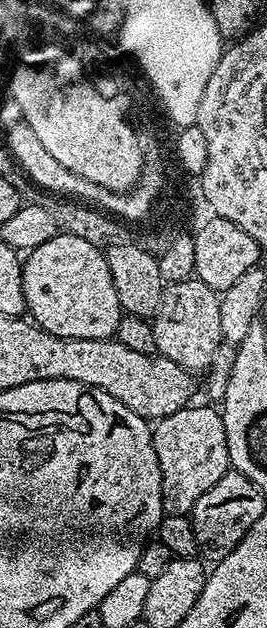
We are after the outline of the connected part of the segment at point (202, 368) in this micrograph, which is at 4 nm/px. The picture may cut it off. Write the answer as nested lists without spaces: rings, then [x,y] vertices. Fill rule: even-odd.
[[[194,277],[170,284],[164,290],[151,323],[156,352],[169,357],[169,361],[177,361],[177,365],[189,372],[206,372],[213,353],[225,342],[221,331],[219,300],[220,296],[212,287]]]

